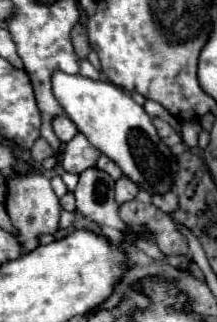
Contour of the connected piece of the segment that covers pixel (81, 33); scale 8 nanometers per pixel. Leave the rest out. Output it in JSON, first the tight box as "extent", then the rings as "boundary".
{"extent":[71,23,89,59],"boundary":[[[77,23],[73,29],[71,29],[71,41],[73,41],[73,47],[75,47],[75,55],[79,59],[87,59],[87,53],[89,53],[89,39],[87,39],[87,29]]]}

